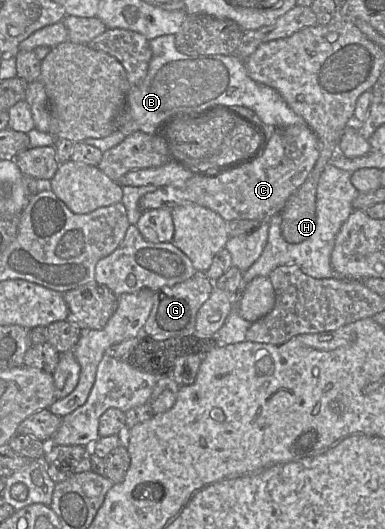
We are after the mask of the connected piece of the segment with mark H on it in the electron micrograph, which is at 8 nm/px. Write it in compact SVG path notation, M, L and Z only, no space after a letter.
M321 146L320 156L304 183L289 197L282 210L270 217L268 240L257 261L243 273L241 290L233 295L233 308L223 326L216 333L217 341L230 345L246 341L246 332L251 322L239 314L238 301L244 287L255 277L269 277L279 266L297 265L300 270L313 278L343 278L331 265L331 253L335 238L344 222L354 211L353 200L360 193L351 182L352 172L330 164L333 146Z

